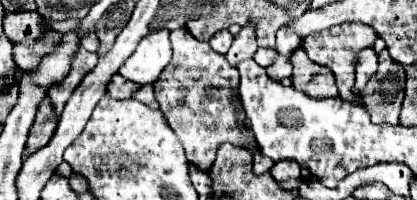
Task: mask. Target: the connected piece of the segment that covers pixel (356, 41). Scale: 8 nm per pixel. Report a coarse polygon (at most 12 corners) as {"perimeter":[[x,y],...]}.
{"perimeter":[[362,22],[306,36],[312,62],[328,66],[340,98],[352,102],[354,66],[376,34]]}

